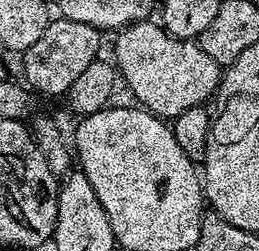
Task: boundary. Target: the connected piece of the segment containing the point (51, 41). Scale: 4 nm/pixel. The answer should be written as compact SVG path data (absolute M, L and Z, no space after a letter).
M60 16L51 19L45 31L41 34L41 39L33 43L21 54L23 61L22 80L36 94L44 93L47 97L62 98L73 87L73 82L100 56L99 37L100 30L93 28L89 23L77 23L70 21L67 17Z

